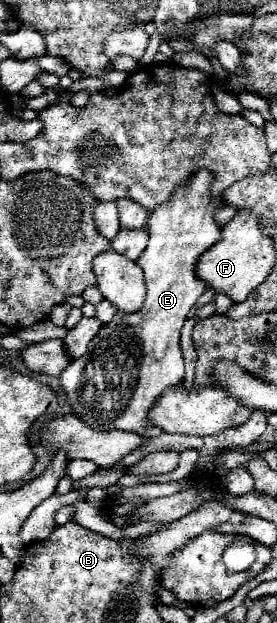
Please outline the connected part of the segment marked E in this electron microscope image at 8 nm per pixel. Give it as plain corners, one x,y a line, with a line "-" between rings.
207,168
197,170
195,174
191,174
191,180
185,180
173,190
171,198
165,204
157,206
149,214
149,244
143,250
143,254
137,258
137,264
143,268
145,282
147,282
145,306
137,314
117,312
117,316
109,324
105,324
91,340
87,354
73,360
59,376
61,388
69,396
69,404
75,416
91,424
91,428
127,430
149,438
155,438
163,432
161,428
149,426
145,422
145,414
165,388
175,386
183,380
183,356
179,348
179,330
187,320
191,306
207,288
207,284
201,278
197,278
195,264
199,256
223,236
223,228
221,224
217,224
215,214
217,210
225,208
225,202
223,202
223,194
211,196
213,180
215,174
211,170

